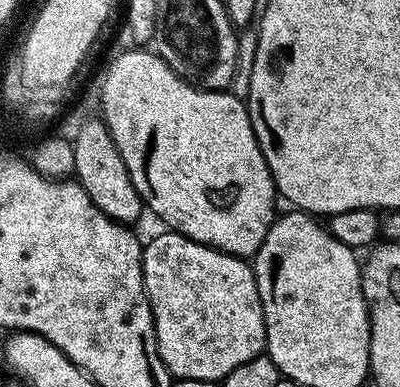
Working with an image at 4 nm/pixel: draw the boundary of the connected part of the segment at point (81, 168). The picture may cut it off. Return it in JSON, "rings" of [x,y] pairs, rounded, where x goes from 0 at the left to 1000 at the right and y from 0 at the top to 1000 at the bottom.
{"rings":[[[228,300],[200,341],[190,341],[180,359],[190,393],[190,434],[183,457],[220,496],[230,527],[250,537],[283,574],[335,579],[353,553],[360,553],[355,509],[340,496],[340,475],[320,455],[320,434],[270,341],[265,318],[253,302]]]}

